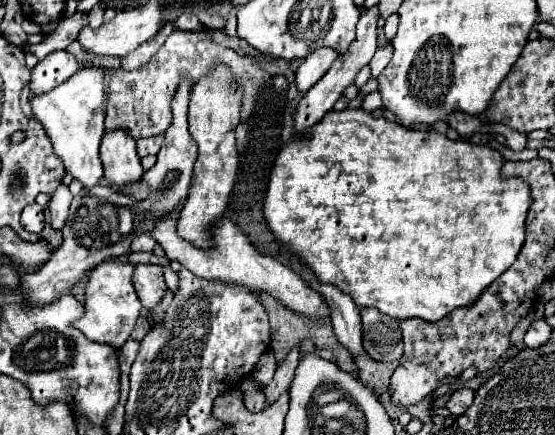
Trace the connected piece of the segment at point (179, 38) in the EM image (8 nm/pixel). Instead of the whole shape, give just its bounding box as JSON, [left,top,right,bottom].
[105,30,269,140]

